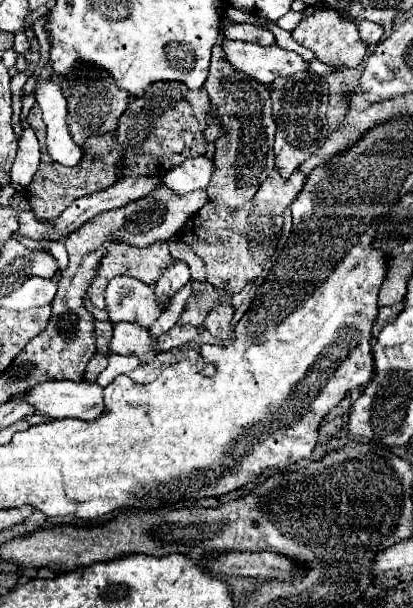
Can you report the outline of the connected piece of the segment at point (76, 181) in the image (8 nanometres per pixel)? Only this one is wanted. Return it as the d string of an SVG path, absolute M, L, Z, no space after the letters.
M34 106L34 108L30 110L30 114L28 114L28 124L30 124L32 130L36 132L38 142L40 142L40 150L42 150L40 170L36 172L36 176L32 178L32 182L24 188L24 196L26 196L26 200L30 202L36 220L40 220L40 222L52 222L52 220L58 218L74 200L78 200L78 198L82 198L82 196L88 196L88 194L92 194L92 192L110 188L112 184L118 182L120 170L122 170L122 166L124 166L124 162L122 162L124 150L122 150L122 144L118 144L114 132L106 132L106 134L100 134L100 136L90 136L90 138L86 138L84 146L82 146L82 160L80 160L80 164L76 164L76 166L72 166L72 168L58 168L58 164L54 164L54 162L50 160L50 156L48 156L48 152L46 152L46 146L44 146L46 124L44 124L44 120L42 120L42 112L40 112L38 106Z

